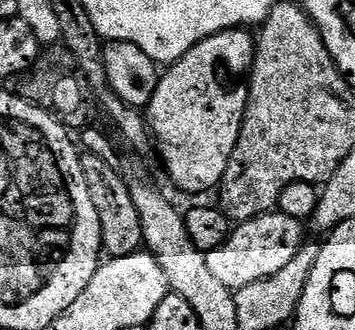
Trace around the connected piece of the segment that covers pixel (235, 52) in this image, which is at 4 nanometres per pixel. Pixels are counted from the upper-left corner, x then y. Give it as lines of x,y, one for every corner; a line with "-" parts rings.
244,27
227,29
190,47
182,59
160,73
158,87
146,107
155,152
160,152
160,161
169,179
184,193
208,193
211,189
213,192
226,175
230,155
234,155
234,147
244,122
244,112
248,106
248,83
256,58
256,37
248,33
251,32

